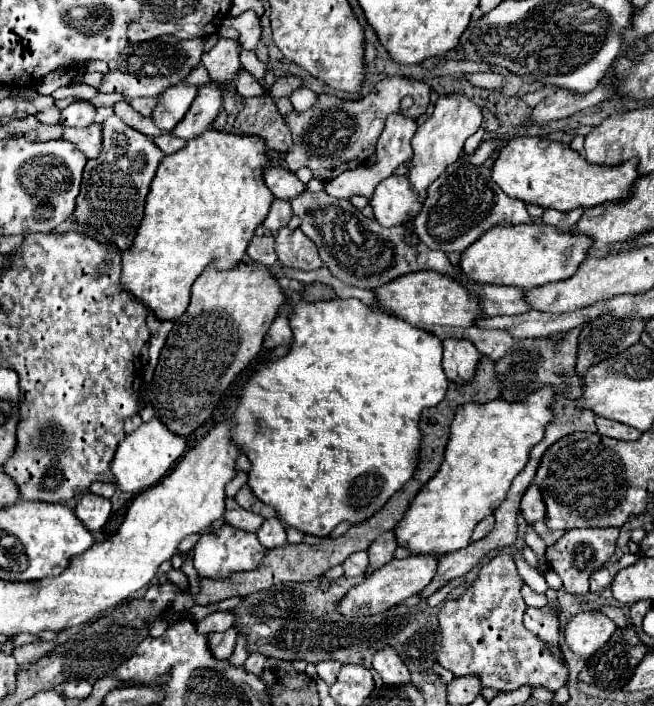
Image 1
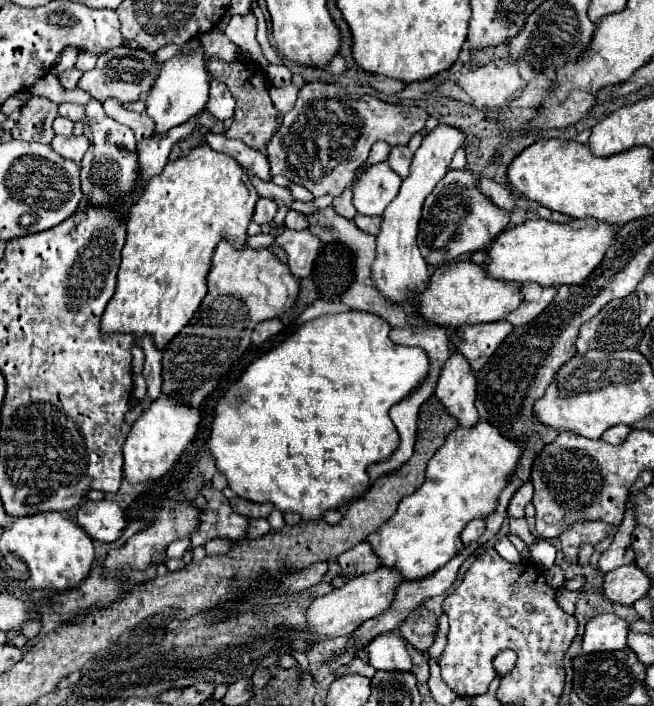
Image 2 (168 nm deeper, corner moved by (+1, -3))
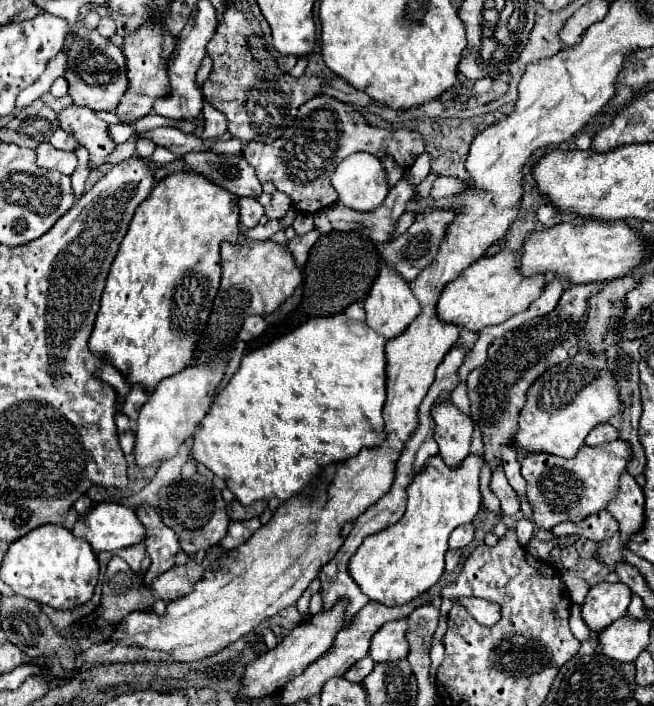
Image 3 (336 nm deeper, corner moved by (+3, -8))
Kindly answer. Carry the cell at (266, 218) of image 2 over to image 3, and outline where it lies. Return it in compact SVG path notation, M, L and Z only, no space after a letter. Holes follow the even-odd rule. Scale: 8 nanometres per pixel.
M237 198L237 210L239 210L239 222L245 228L257 226L259 218L263 216L263 206L255 198Z

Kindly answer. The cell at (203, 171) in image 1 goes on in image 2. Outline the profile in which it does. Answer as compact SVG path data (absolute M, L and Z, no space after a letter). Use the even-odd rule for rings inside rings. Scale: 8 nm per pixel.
M199 145L187 155L169 161L159 177L153 177L137 205L133 205L127 229L127 241L123 247L123 261L117 273L115 297L107 303L101 319L101 331L133 333L135 337L151 335L157 347L165 347L193 317L201 299L205 297L205 277L211 267L211 255L220 240L229 241L235 249L247 245L247 225L253 219L253 205L259 201L259 193L253 189L247 171L225 153Z

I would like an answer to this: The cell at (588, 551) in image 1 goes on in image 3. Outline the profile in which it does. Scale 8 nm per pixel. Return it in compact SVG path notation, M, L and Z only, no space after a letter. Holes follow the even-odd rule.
M601 510L599 514L587 516L583 522L563 522L551 530L555 536L569 536L577 534L593 542L601 542L611 538L613 534L619 532L617 520L611 516L609 510Z

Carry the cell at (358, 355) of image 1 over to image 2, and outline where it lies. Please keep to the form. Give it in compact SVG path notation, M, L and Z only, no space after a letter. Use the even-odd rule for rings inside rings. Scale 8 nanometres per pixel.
M345 311L335 315L321 315L313 321L303 323L289 339L285 339L281 345L277 345L267 355L253 361L245 373L239 377L235 385L229 387L229 391L219 399L215 407L215 419L211 425L211 437L209 437L209 449L217 459L217 469L227 477L229 487L235 495L245 497L255 503L269 501L283 513L299 513L303 521L317 521L323 519L323 515L331 509L339 509L341 505L351 502L352 497L365 497L365 493L371 489L371 477L367 473L369 465L385 461L389 455L397 451L399 445L399 433L389 419L389 409L397 403L401 403L405 397L409 397L429 375L429 359L427 353L421 347L405 347L397 345L389 337L391 325L381 321L381 317L373 313L361 313L361 311Z

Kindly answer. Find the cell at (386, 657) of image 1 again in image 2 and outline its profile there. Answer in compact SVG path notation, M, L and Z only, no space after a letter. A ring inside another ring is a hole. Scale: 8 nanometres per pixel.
M395 635L375 637L367 645L369 663L379 671L411 671L413 663L407 651L407 643Z

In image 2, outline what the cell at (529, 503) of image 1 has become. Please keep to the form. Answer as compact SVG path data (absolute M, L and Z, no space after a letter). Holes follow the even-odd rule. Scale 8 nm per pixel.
M523 483L519 487L519 491L513 495L511 503L509 503L509 509L507 509L509 517L515 517L515 519L525 517L525 507L531 501L533 501L533 485L531 483Z

